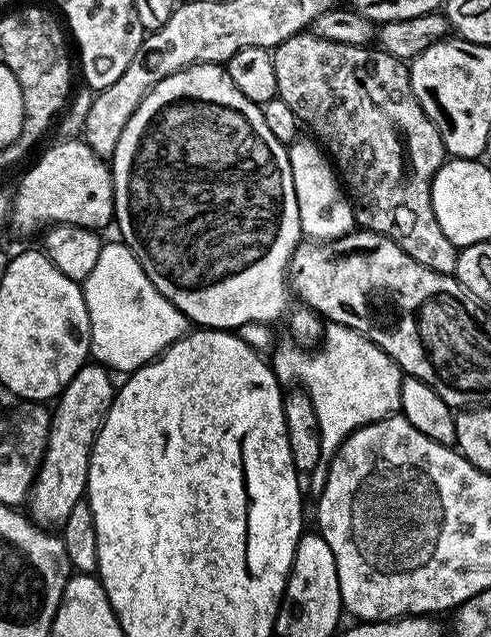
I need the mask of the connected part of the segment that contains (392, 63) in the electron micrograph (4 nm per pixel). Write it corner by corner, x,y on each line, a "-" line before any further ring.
313,32
294,34
273,47
278,97
296,112
299,123
320,140
332,159
338,177
353,199
354,220
361,229
387,234
412,260
432,272
453,275
459,247
444,236
432,208
430,185
448,155
436,124
424,116
410,83
410,68
403,59
380,48
367,48
324,40

